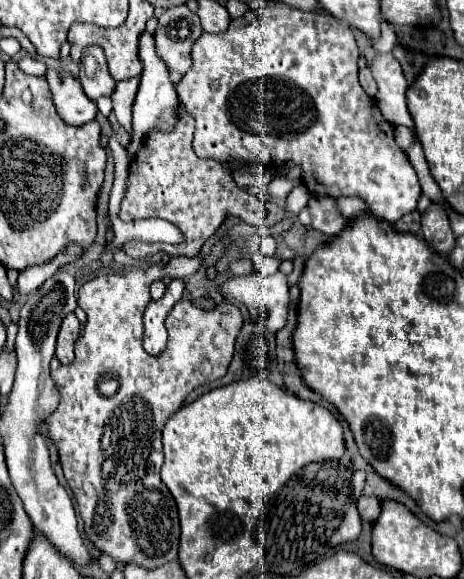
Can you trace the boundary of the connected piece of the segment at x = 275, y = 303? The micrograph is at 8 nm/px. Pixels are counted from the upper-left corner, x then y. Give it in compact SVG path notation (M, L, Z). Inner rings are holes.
M257 272L249 276L235 276L221 286L227 298L235 298L245 304L247 310L259 310L265 314L265 328L277 332L287 324L289 286L283 272L261 276Z

